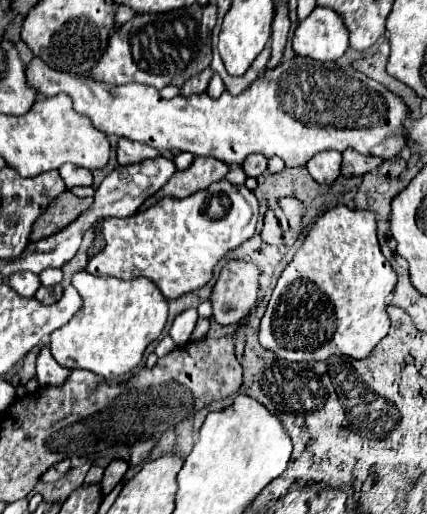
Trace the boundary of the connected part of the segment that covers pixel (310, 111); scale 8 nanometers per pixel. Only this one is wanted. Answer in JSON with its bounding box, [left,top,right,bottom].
[27,56,409,166]

